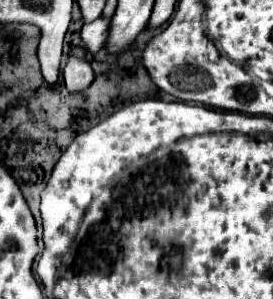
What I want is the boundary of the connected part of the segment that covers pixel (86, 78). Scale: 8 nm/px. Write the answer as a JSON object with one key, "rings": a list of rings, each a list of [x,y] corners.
{"rings":[[[69,57],[65,67],[63,67],[63,85],[71,95],[83,93],[91,83],[93,83],[95,75],[93,69],[87,61],[77,59],[77,57]]]}

